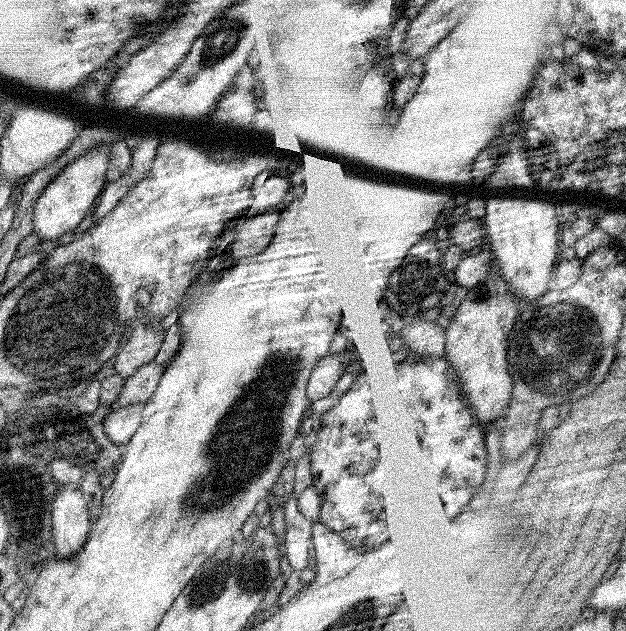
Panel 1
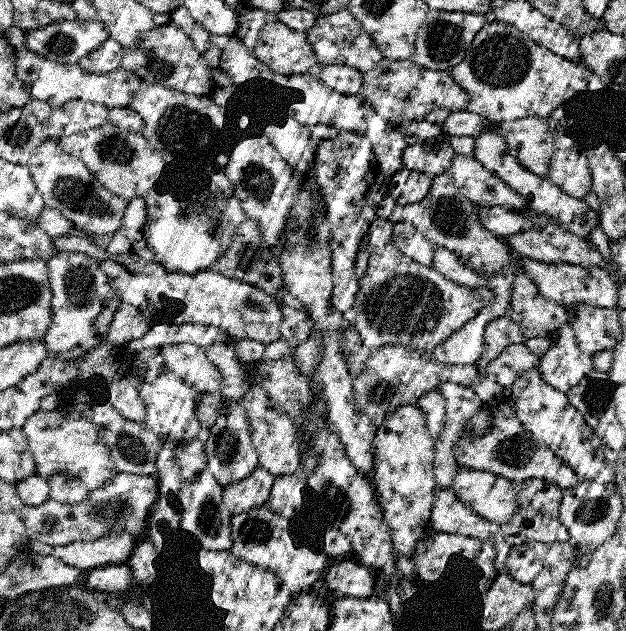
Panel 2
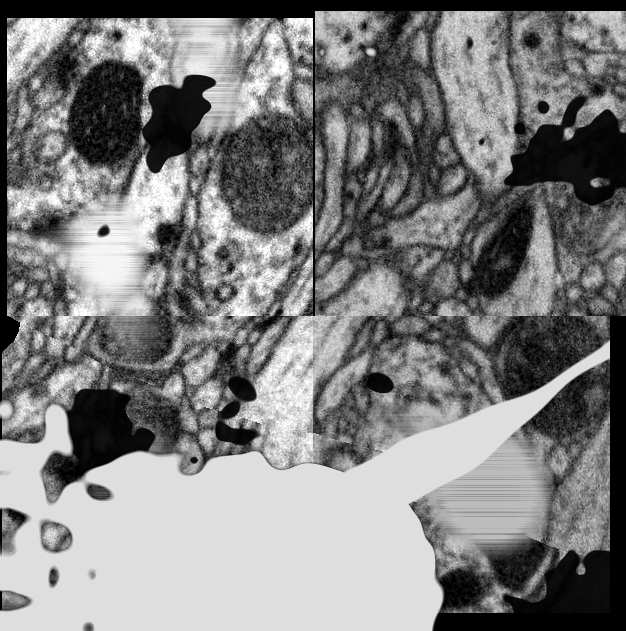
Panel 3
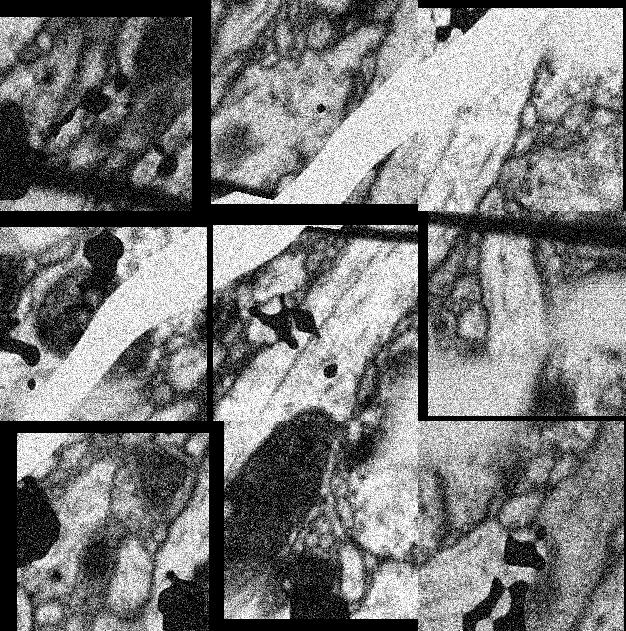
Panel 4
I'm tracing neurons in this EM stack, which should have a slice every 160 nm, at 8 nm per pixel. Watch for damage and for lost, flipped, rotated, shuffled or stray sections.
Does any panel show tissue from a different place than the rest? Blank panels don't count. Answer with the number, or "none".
2

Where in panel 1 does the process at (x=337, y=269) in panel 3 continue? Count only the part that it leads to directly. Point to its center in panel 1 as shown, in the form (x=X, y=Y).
(x=253, y=235)

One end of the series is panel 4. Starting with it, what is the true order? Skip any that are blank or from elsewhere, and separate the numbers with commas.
4, 1, 3

